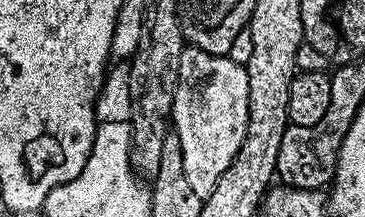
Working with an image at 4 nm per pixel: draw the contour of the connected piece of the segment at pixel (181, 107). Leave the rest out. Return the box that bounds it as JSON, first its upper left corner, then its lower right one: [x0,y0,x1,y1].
[171,44,249,198]

